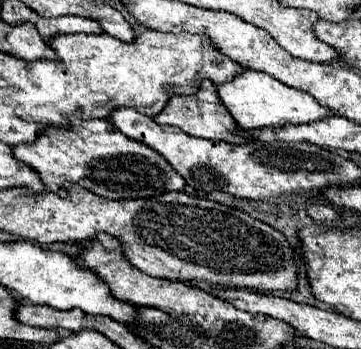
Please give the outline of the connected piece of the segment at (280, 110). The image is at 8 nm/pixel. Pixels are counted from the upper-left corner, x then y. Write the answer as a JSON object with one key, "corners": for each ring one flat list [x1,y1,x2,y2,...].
{"corners":[[247,69,245,73,237,75,233,81,225,85,219,85,219,97,233,115,233,119,239,123,239,127,247,131,263,129,263,127,301,125,301,123,313,123,323,117,331,117,331,109,319,105,315,97,311,97,309,93,287,87,281,81,273,79,271,75,253,69]]}

